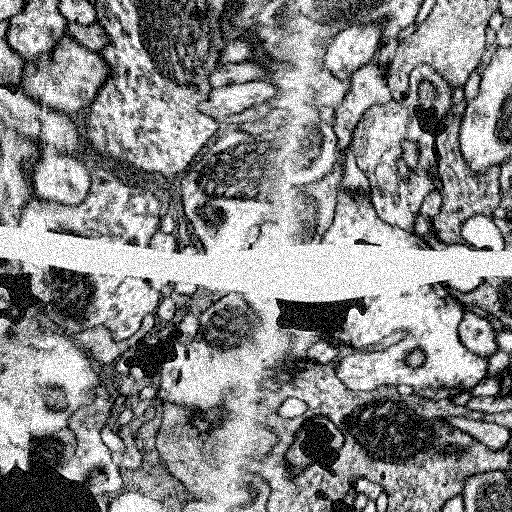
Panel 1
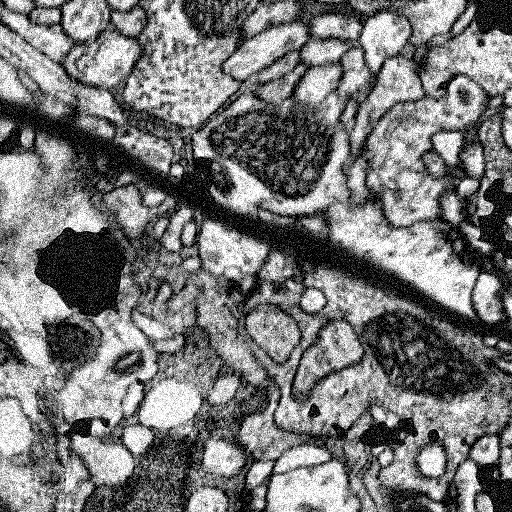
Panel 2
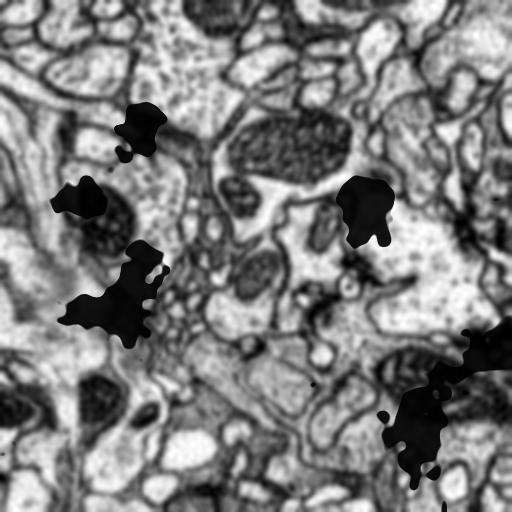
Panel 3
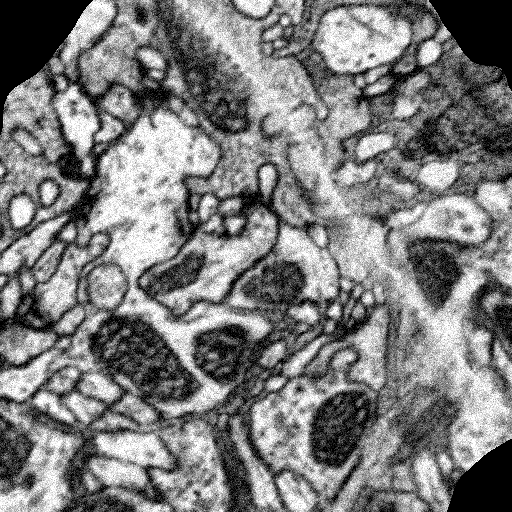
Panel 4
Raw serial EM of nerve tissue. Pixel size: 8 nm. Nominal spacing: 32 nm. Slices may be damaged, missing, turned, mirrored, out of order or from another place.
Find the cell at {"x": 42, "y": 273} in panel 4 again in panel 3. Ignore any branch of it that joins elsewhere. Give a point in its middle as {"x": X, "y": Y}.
{"x": 439, "y": 155}

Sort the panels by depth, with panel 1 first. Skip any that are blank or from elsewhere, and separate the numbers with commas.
1, 2, 3, 4

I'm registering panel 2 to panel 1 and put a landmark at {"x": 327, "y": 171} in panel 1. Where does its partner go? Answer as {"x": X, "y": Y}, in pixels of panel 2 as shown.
{"x": 323, "y": 198}

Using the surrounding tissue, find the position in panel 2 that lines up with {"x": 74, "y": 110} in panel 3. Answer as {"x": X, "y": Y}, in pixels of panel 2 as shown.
{"x": 78, "y": 99}

